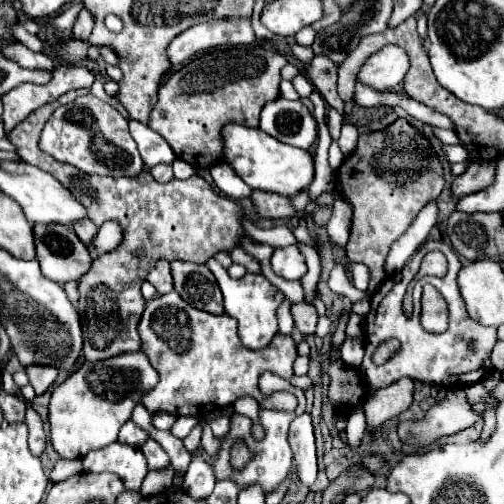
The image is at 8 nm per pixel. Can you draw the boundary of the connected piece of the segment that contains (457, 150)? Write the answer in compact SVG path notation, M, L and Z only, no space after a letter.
M447 145L445 155L447 155L449 163L461 163L461 161L469 159L469 151L467 151L465 145L463 147L461 145Z

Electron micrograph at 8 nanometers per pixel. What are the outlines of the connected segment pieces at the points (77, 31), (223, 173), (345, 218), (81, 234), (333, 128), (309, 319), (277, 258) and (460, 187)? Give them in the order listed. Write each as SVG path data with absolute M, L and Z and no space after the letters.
M81 9L81 13L77 15L77 21L75 21L75 25L73 25L73 31L71 31L71 35L75 37L75 39L87 39L89 35L91 35L91 31L93 31L93 15L87 11L87 9Z
M217 163L213 167L211 175L213 175L213 181L215 181L217 189L221 193L225 193L227 197L231 197L231 199L243 199L243 197L251 195L251 189L239 179L239 175L229 171L229 167L225 167L225 165L219 167L219 163Z
M339 191L335 195L335 207L333 207L333 217L327 225L329 241L339 247L347 247L349 241L349 227L351 227L351 205L345 199L339 199Z
M79 219L79 223L75 223L73 229L75 229L77 237L79 237L85 245L89 245L91 237L97 233L97 225L95 225L91 219Z
M331 109L329 115L327 115L327 127L329 127L329 133L331 133L331 139L333 141L339 139L341 125L343 125L343 115L339 115L335 109Z
M295 303L293 309L293 319L295 319L295 325L299 327L299 331L303 335L311 335L315 333L315 325L317 325L317 311L313 305L309 303Z
M297 245L275 249L271 257L271 267L283 279L301 279L301 275L307 271L305 259Z
M491 159L485 163L473 161L463 175L455 177L455 181L451 185L453 195L463 197L463 195L469 195L469 193L475 193L475 191L481 191L481 189L493 185L495 169L497 169L497 159Z

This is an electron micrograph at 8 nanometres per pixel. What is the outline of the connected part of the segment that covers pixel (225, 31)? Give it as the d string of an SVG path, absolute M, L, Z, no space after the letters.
M213 19L177 35L167 47L171 65L181 65L197 53L224 45L249 45L256 40L249 19Z

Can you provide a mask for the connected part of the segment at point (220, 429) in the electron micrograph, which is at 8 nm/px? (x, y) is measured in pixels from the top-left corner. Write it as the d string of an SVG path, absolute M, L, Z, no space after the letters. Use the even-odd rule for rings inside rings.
M223 415L223 417L215 419L215 421L211 421L211 429L213 429L215 437L225 437L229 433L229 429L231 429L231 415Z

